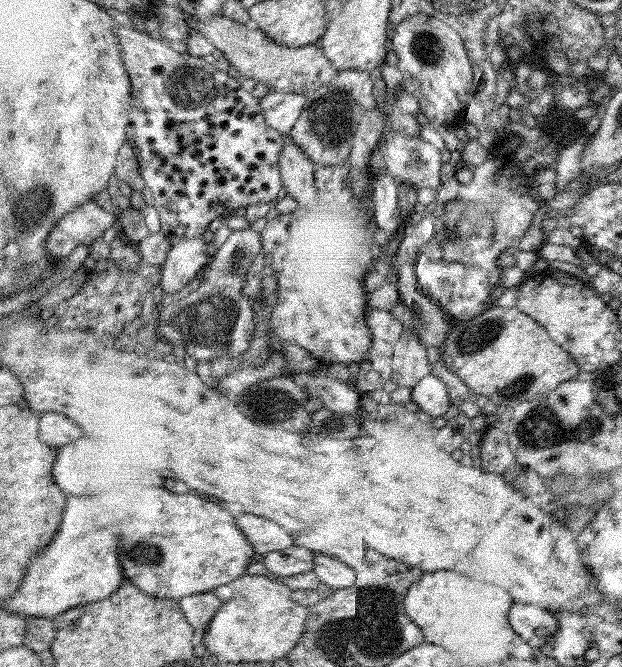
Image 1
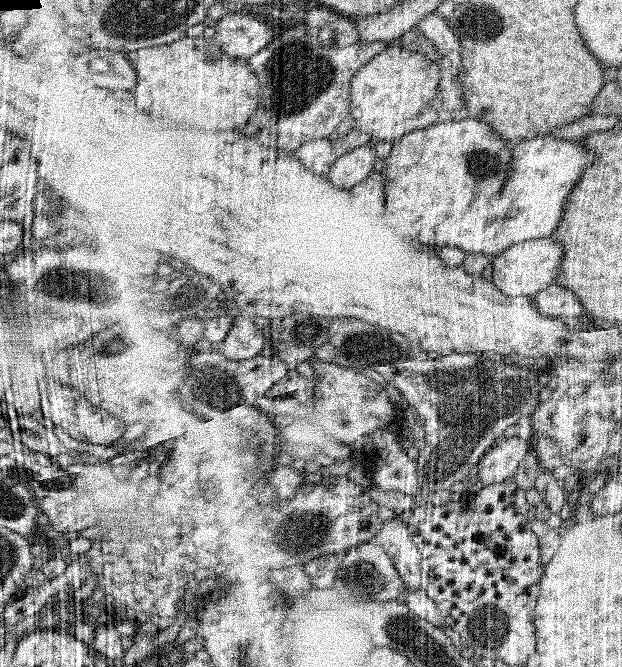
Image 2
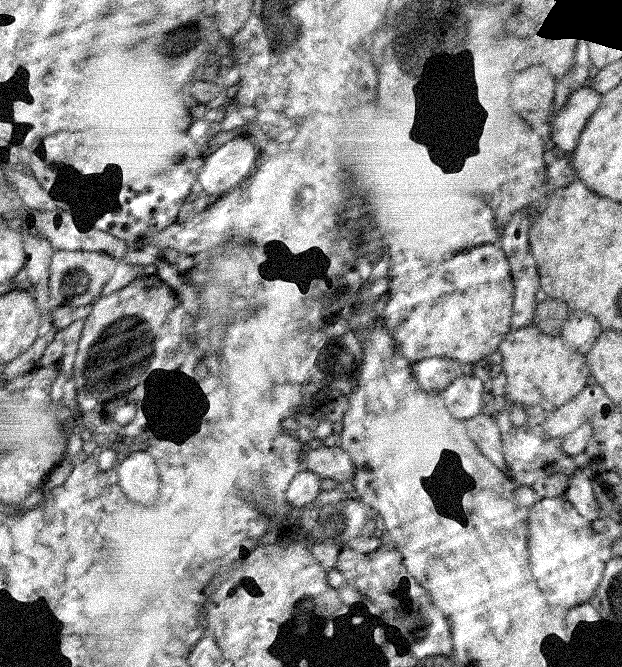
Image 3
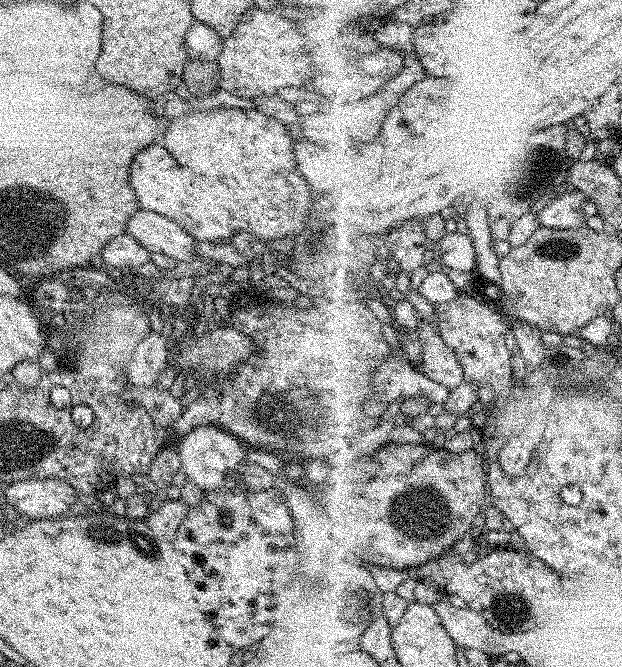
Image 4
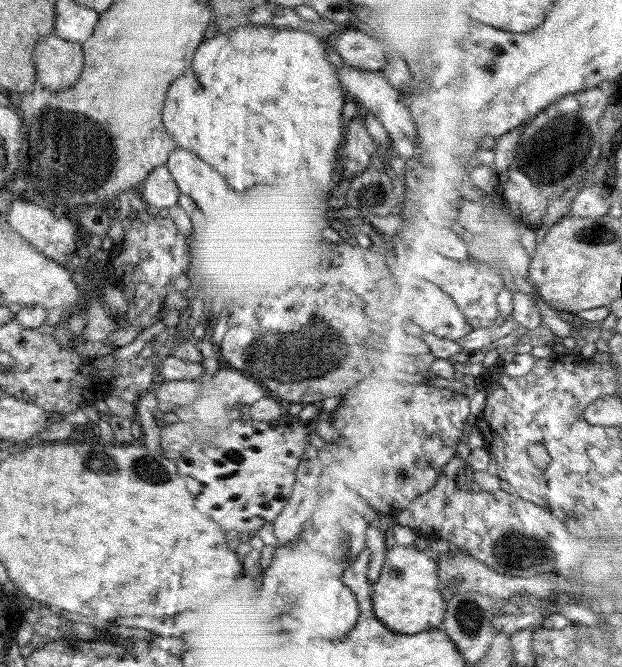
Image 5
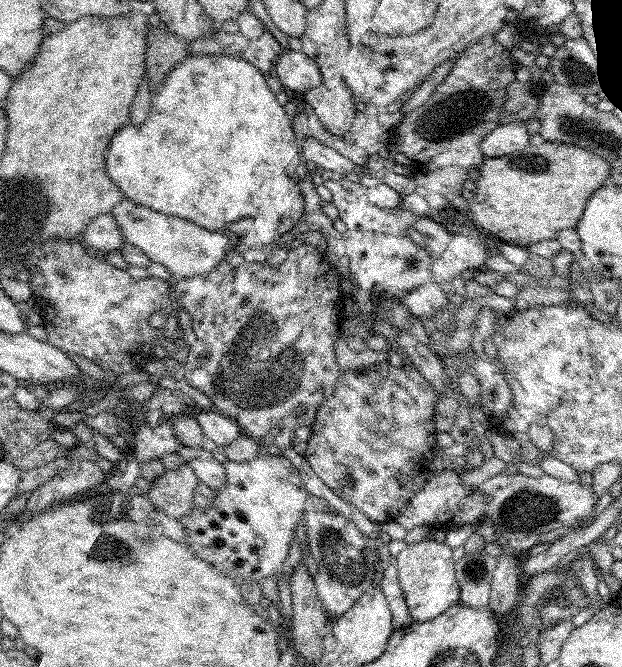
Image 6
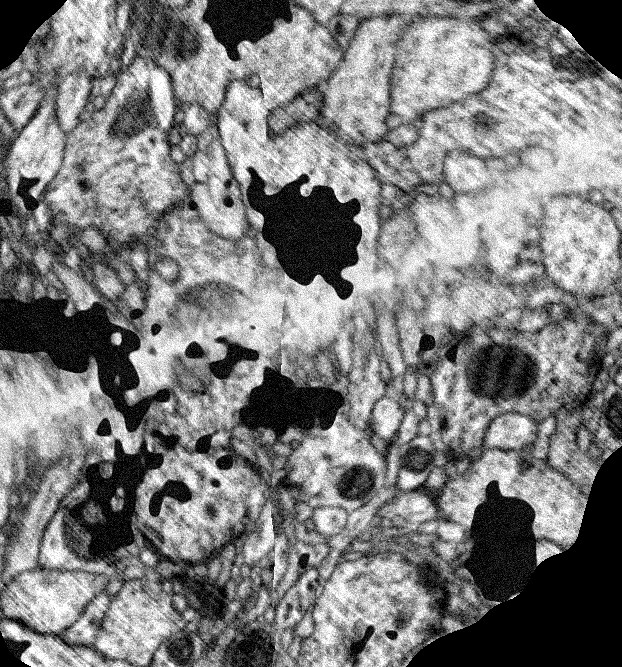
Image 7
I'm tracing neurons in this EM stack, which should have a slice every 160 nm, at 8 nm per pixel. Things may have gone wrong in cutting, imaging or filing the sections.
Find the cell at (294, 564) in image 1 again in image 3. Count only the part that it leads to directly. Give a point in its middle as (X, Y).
(462, 398)

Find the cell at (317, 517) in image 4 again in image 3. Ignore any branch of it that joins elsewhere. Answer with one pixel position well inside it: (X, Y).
(289, 202)

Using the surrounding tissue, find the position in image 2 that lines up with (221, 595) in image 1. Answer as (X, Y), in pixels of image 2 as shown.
(436, 116)

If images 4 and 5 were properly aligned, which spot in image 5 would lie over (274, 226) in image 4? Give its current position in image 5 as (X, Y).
(284, 152)

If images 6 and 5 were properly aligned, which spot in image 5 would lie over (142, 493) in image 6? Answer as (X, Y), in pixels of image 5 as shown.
(162, 436)

